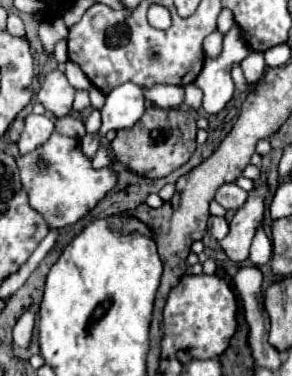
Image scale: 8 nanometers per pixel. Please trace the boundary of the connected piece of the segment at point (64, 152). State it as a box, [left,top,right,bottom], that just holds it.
[17,129,117,227]

